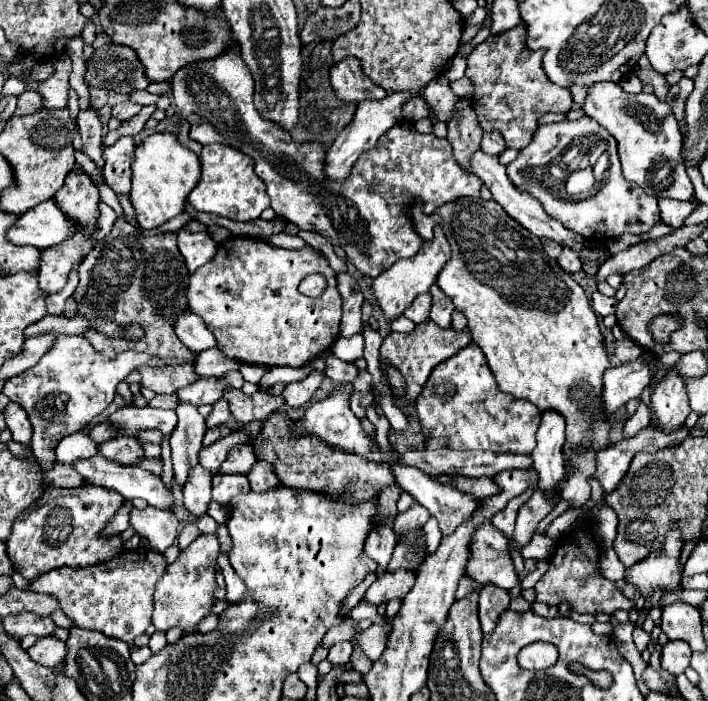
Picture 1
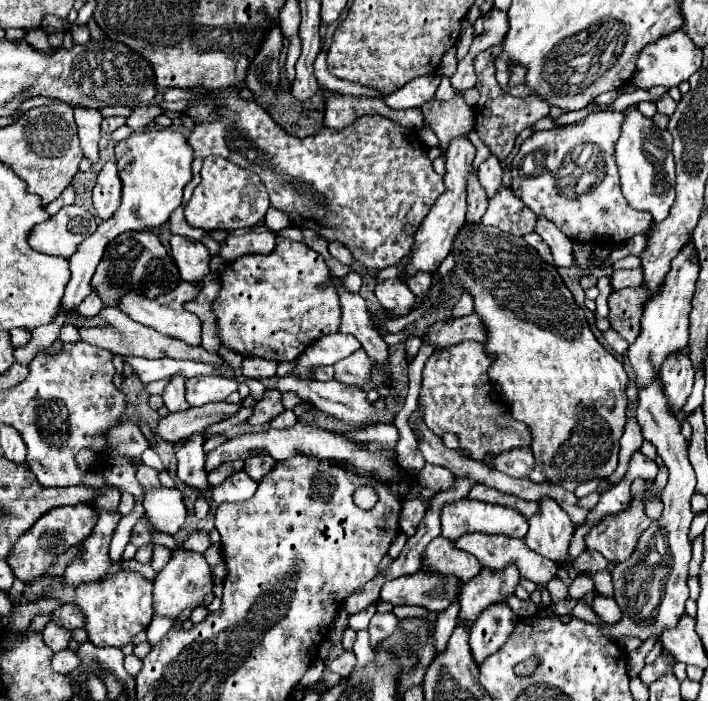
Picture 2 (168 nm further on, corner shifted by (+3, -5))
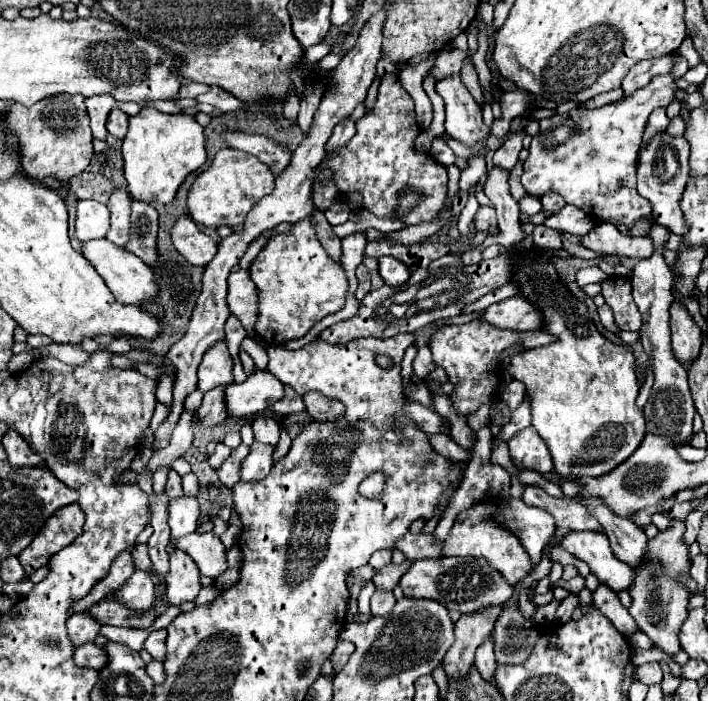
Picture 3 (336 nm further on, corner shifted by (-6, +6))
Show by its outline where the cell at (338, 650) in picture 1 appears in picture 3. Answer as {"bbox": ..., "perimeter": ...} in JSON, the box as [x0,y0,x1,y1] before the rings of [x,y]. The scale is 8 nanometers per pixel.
{"bbox":[331,641,355,673],"perimeter":[[[339,641],[337,643],[337,647],[335,647],[333,655],[331,655],[331,663],[333,663],[335,673],[339,673],[347,665],[347,661],[349,661],[353,651],[355,651],[355,645],[351,645],[349,641]]]}

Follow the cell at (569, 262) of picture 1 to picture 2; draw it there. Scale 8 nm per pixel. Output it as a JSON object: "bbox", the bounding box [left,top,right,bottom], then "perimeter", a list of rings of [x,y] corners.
{"bbox":[536,218,574,266],"perimeter":[[[538,218],[536,232],[550,246],[556,266],[570,266],[574,262],[574,256],[572,256],[572,240],[566,238],[558,228],[554,228],[554,224],[550,224],[550,220]]]}

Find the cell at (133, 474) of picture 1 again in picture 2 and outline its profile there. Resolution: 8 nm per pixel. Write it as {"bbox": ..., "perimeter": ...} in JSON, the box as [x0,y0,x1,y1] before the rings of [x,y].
{"bbox":[142,486,186,534],"perimeter":[[[158,486],[158,488],[144,490],[142,506],[146,510],[146,516],[154,524],[154,528],[164,534],[176,534],[184,524],[186,512],[178,488]]]}

